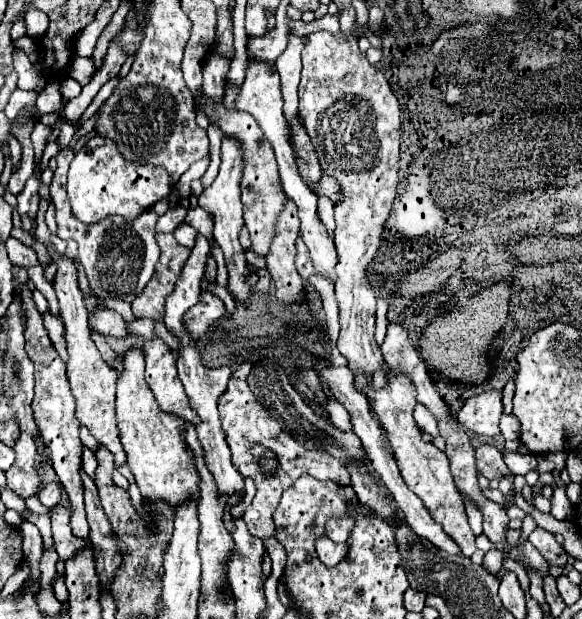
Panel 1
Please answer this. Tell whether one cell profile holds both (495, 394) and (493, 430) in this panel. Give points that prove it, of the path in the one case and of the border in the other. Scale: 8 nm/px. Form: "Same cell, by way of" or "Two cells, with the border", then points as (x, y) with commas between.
Same cell, by way of (484, 417)

